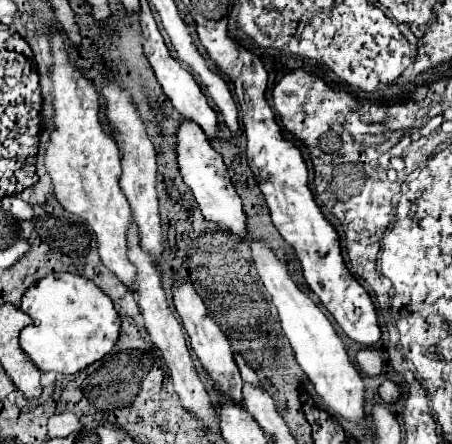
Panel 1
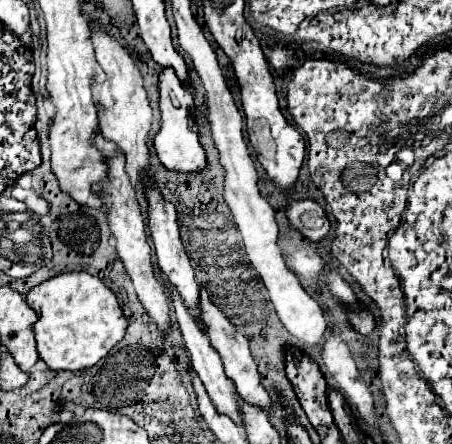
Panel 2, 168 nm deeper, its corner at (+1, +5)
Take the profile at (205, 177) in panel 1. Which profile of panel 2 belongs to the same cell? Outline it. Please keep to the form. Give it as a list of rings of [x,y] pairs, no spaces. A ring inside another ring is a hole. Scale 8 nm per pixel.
[[[171,68],[159,72],[159,108],[161,108],[161,126],[153,138],[155,152],[161,164],[177,172],[201,172],[205,168],[205,150],[197,138],[197,124],[193,118],[193,94],[183,88],[179,78]]]

